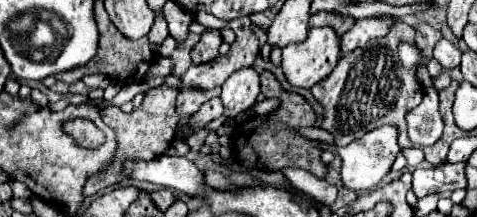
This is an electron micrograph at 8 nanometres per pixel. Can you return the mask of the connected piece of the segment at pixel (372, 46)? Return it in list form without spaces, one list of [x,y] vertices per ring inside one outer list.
[[[396,22],[394,28],[384,38],[370,40],[364,48],[356,48],[354,52],[342,56],[342,60],[330,72],[330,76],[320,80],[312,88],[314,98],[320,100],[326,110],[322,128],[336,136],[336,146],[346,146],[364,136],[364,132],[370,132],[384,124],[398,128],[398,144],[402,148],[416,146],[408,138],[404,116],[410,108],[420,104],[422,88],[418,78],[412,76],[410,70],[402,68],[396,50],[400,40],[414,40],[414,34],[416,32],[410,24]]]

